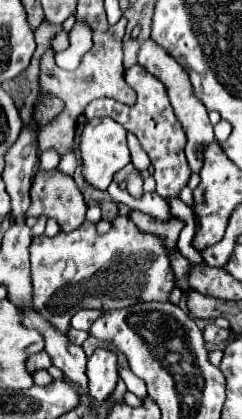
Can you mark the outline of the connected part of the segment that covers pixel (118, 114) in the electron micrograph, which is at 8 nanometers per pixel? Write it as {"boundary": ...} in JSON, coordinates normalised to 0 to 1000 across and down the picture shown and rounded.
{"boundary":[[[558,153],[525,167],[517,181],[525,181],[533,205],[550,205],[550,215],[566,220],[566,243],[550,253],[517,253],[500,243],[450,239],[450,234],[409,234],[409,239],[376,243],[343,272],[360,286],[376,286],[393,277],[450,277],[475,291],[492,291],[525,315],[558,320],[583,334],[583,344],[591,344],[599,363],[616,368],[624,391],[640,401],[632,425],[649,430],[649,463],[674,473],[731,473],[740,458],[773,444],[781,420],[789,420],[789,401],[781,401],[764,363],[756,363],[764,339],[773,339],[756,301],[715,272],[682,205],[632,177],[616,177],[574,153]]]}

